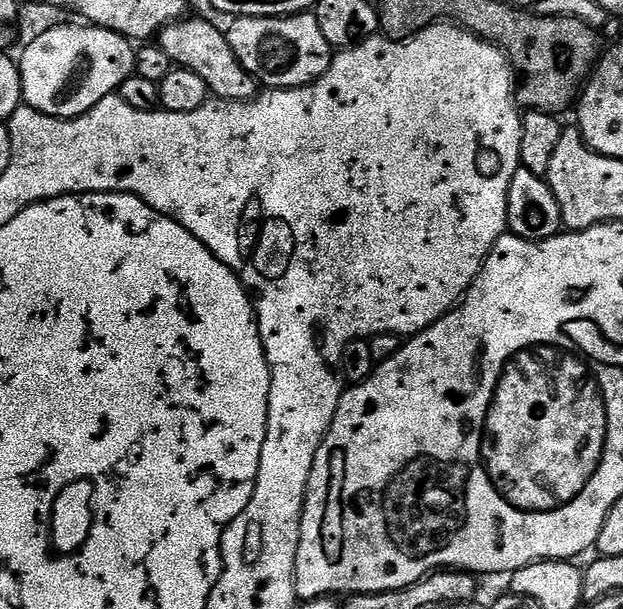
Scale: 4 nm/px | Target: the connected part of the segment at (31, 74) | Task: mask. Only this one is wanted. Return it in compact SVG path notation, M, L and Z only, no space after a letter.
M91 24L80 26L52 26L44 30L24 50L24 55L18 58L20 68L20 83L24 93L23 101L38 112L51 118L76 118L86 113L94 104L103 98L109 98L117 93L120 85L136 73L136 50L133 43L120 34L103 30L100 26Z

